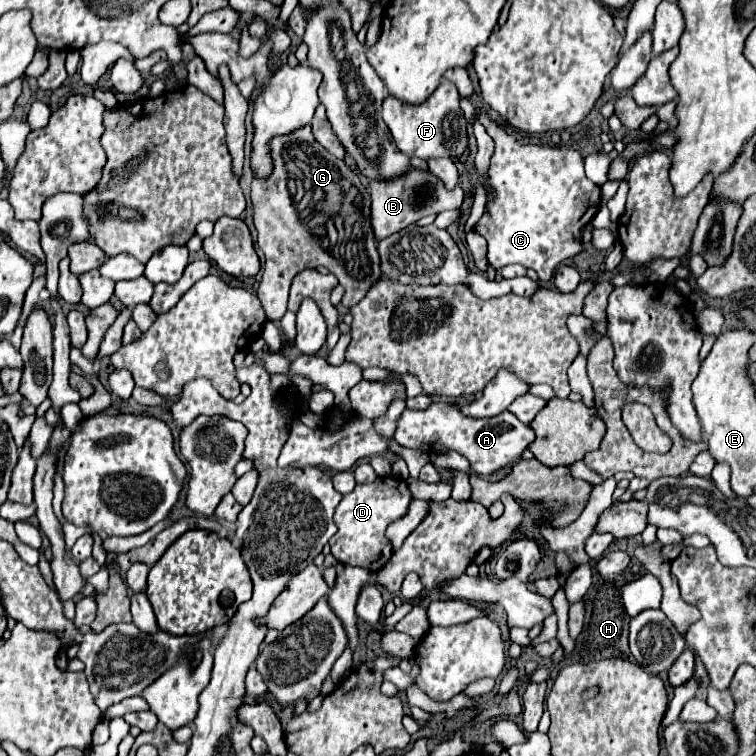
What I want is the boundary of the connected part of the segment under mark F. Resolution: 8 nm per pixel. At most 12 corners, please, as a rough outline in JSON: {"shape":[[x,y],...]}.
{"shape":[[449,80],[417,106],[387,96],[383,120],[409,158],[459,158],[467,120]]}

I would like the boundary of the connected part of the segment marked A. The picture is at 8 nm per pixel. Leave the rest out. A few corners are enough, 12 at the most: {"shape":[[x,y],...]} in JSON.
{"shape":[[449,402],[405,410],[393,438],[427,454],[455,450],[489,476],[533,436],[517,418],[467,418]]}

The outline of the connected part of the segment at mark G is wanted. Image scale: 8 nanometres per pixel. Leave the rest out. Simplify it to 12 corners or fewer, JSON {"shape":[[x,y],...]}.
{"shape":[[303,126],[269,142],[251,200],[263,312],[325,266],[361,302],[381,278],[369,194]]}

